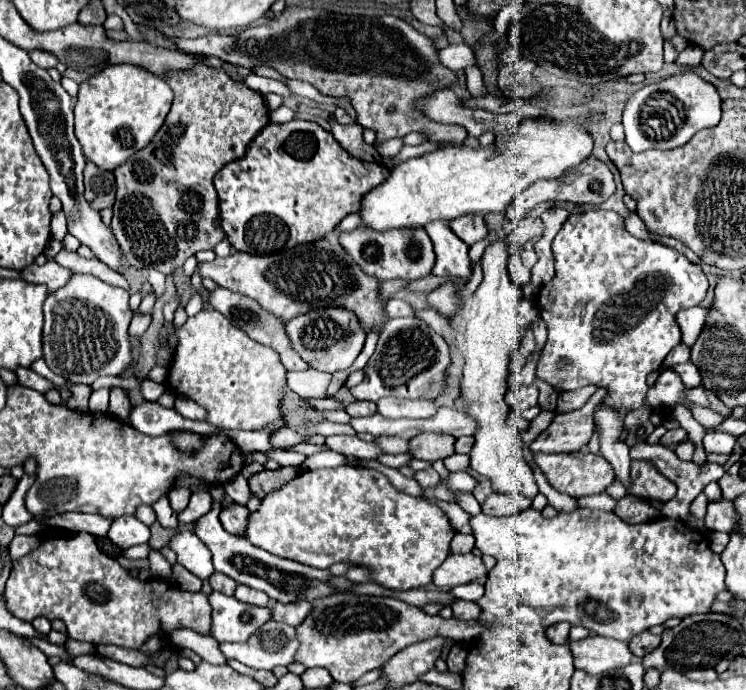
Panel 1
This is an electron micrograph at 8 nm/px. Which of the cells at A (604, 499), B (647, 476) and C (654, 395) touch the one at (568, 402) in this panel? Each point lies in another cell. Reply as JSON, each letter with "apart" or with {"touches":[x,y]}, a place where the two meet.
{"A":"apart","B":"apart","C":"apart"}

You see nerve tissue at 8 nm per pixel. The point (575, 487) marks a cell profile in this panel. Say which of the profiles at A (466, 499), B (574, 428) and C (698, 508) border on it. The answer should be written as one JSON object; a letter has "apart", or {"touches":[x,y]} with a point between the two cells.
{"A":"apart","B":{"touches":[559,452]},"C":"apart"}

